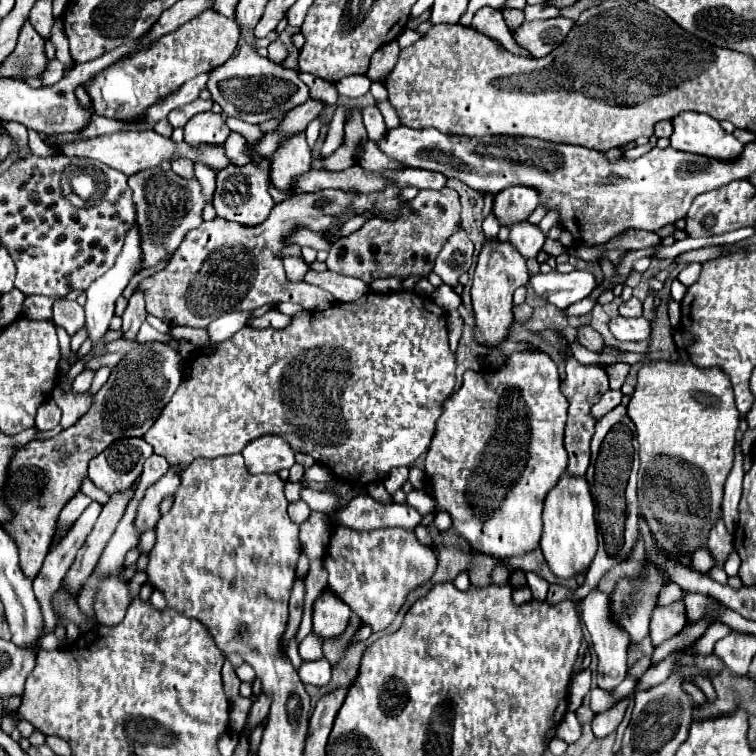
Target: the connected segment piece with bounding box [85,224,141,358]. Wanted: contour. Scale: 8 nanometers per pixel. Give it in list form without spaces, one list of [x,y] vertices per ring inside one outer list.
[[[137,224],[127,232],[125,238],[125,246],[123,252],[117,256],[115,266],[105,272],[101,278],[97,278],[89,288],[87,288],[87,302],[85,302],[85,328],[87,328],[87,338],[91,340],[93,348],[91,348],[91,356],[99,358],[105,354],[105,334],[109,330],[109,322],[113,318],[113,308],[115,308],[115,300],[121,296],[121,292],[127,288],[129,280],[141,270],[141,236],[137,232]]]

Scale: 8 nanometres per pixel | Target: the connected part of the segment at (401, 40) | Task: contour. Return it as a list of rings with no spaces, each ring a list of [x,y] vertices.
[[[405,30],[405,32],[402,32],[398,38],[397,41],[399,43],[399,46],[401,49],[407,48],[408,46],[411,46],[413,42],[417,42],[417,40],[421,40],[425,34],[423,32],[413,32],[413,30]]]

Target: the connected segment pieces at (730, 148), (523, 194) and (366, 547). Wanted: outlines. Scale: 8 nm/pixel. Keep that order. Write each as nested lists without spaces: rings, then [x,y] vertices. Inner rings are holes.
[[[685,112],[685,114],[673,118],[673,126],[675,126],[675,130],[671,136],[671,146],[675,150],[693,152],[693,154],[715,158],[715,160],[727,160],[727,162],[735,160],[745,150],[745,144],[741,144],[733,134],[727,134],[717,120],[713,120],[711,116],[705,116],[705,114]]]
[[[507,188],[493,200],[493,214],[501,226],[513,226],[531,216],[537,208],[539,196],[533,188]]]
[[[335,526],[331,544],[325,554],[329,572],[329,590],[343,600],[365,626],[381,632],[395,620],[409,592],[427,584],[435,574],[437,560],[429,546],[423,546],[415,532],[403,528],[381,528],[381,532],[353,532],[345,526]]]

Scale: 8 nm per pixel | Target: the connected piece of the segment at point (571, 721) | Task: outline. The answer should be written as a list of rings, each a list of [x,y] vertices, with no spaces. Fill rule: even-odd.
[[[565,714],[565,720],[561,720],[557,728],[557,736],[563,740],[579,740],[581,738],[581,724],[573,714]]]

